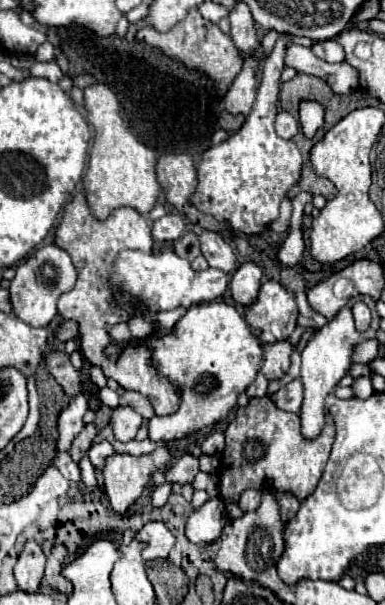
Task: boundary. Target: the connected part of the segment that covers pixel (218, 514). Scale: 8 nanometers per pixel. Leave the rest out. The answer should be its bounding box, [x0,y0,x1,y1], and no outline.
[186,500,228,544]

